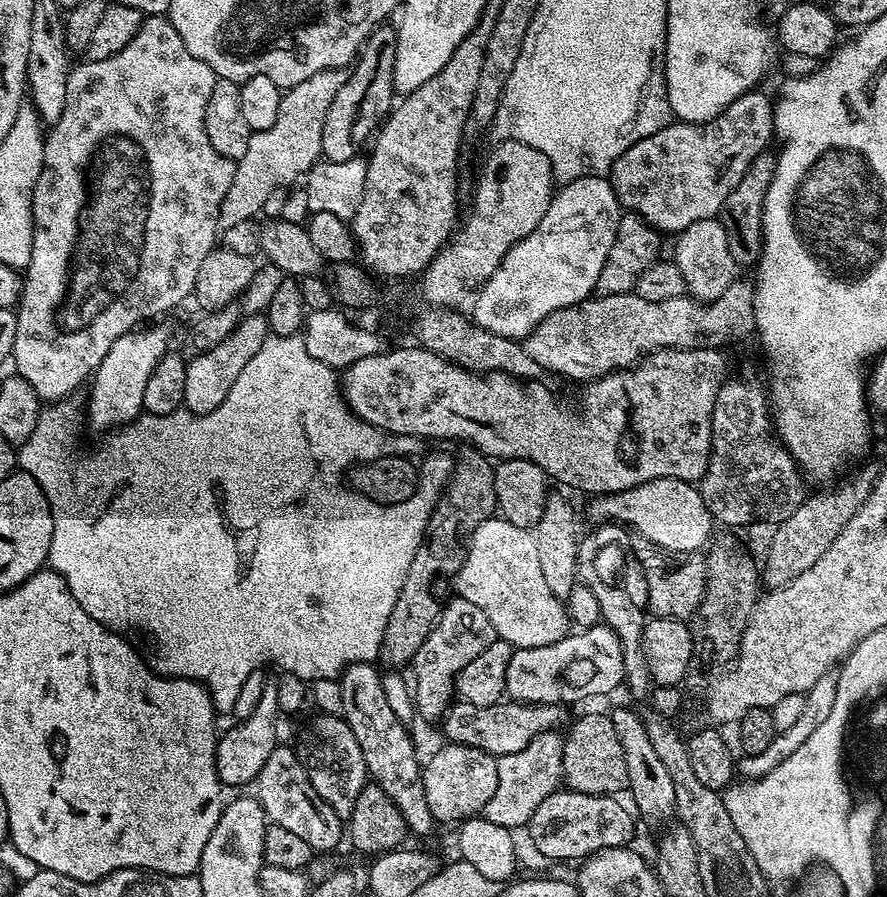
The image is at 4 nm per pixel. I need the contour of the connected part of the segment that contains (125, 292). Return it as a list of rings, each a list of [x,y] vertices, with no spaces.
[[[164,16],[147,17],[141,23],[138,34],[134,34],[134,38],[122,50],[118,50],[118,54],[101,60],[85,59],[83,63],[77,63],[71,69],[66,82],[66,102],[61,117],[46,132],[46,183],[43,185],[44,193],[43,188],[42,191],[32,193],[32,218],[38,227],[32,234],[32,257],[22,280],[22,299],[15,309],[18,334],[14,338],[10,364],[11,367],[16,367],[13,368],[15,375],[30,382],[30,386],[44,402],[63,401],[66,398],[64,396],[95,373],[102,358],[106,358],[110,346],[114,346],[119,336],[151,321],[148,320],[151,316],[160,316],[163,312],[178,307],[184,299],[192,296],[194,278],[198,278],[198,266],[202,266],[202,258],[206,258],[206,254],[217,247],[220,207],[236,173],[235,163],[218,154],[218,150],[210,146],[210,138],[206,138],[206,102],[210,102],[210,90],[214,90],[214,82],[218,77],[210,70],[210,66],[206,66],[206,62],[194,58],[194,54],[186,50],[186,42],[182,42],[171,20]]]

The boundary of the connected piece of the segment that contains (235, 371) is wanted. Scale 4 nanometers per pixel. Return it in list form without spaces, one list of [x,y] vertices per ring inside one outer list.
[[[265,313],[241,317],[238,326],[218,346],[193,355],[187,361],[186,385],[184,393],[185,409],[192,415],[205,416],[225,401],[226,395],[242,370],[248,368],[251,358],[261,350],[270,335],[268,317]]]

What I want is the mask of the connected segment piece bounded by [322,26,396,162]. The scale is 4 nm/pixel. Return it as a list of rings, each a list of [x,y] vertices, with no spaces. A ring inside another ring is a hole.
[[[389,26],[372,29],[351,65],[342,90],[334,94],[330,110],[326,110],[326,122],[322,122],[322,156],[330,162],[346,162],[361,151],[360,143],[377,127],[376,104],[368,96],[393,95],[394,54],[396,53],[396,29]],[[372,128],[372,129],[371,129]]]

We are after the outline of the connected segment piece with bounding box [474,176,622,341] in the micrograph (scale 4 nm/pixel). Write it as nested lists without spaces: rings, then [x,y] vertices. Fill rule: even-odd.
[[[583,176],[563,185],[553,195],[542,222],[505,254],[498,270],[479,289],[476,327],[519,341],[551,312],[589,299],[596,291],[598,274],[606,266],[610,246],[614,246],[621,215],[611,179]]]

